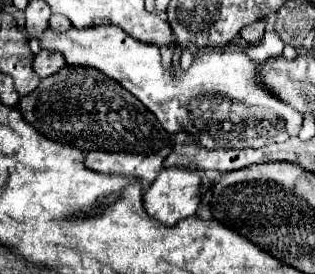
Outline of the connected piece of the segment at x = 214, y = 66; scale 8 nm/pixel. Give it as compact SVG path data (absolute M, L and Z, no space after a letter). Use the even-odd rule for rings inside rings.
M115 25L95 27L95 29L75 29L71 27L65 35L51 35L47 29L41 37L41 47L59 49L67 61L67 65L73 67L93 67L105 73L107 77L119 81L129 93L133 93L147 109L157 117L157 121L163 125L163 129L171 133L187 131L195 141L199 141L207 149L233 149L233 147L263 147L269 141L269 135L275 137L275 141L285 141L289 133L297 133L297 111L283 103L279 97L273 95L273 91L259 81L259 61L249 59L243 51L205 51L201 53L193 65L187 71L171 73L171 67L163 71L161 65L161 53L155 45L141 43L127 33L123 33Z

